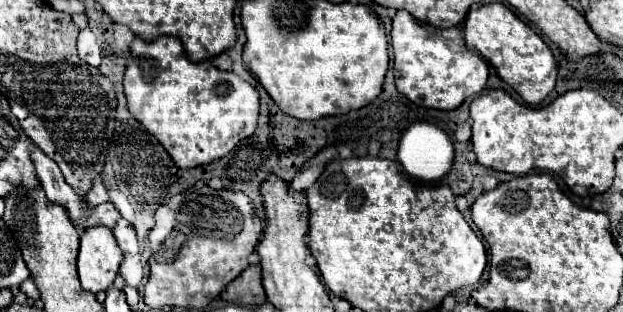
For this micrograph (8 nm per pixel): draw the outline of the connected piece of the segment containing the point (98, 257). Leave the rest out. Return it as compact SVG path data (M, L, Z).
M99 225L81 235L77 271L83 289L89 293L105 291L117 277L123 253L113 239L113 231Z

